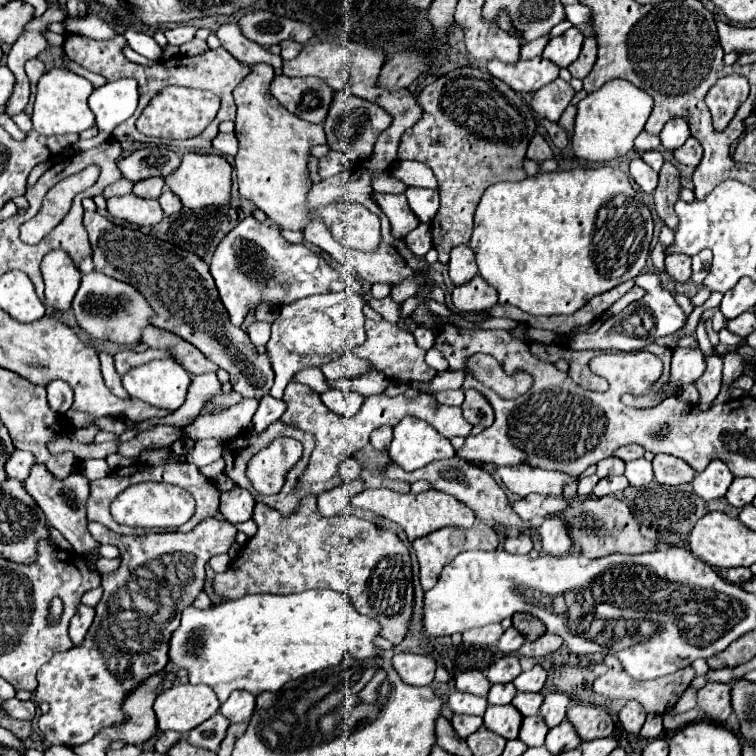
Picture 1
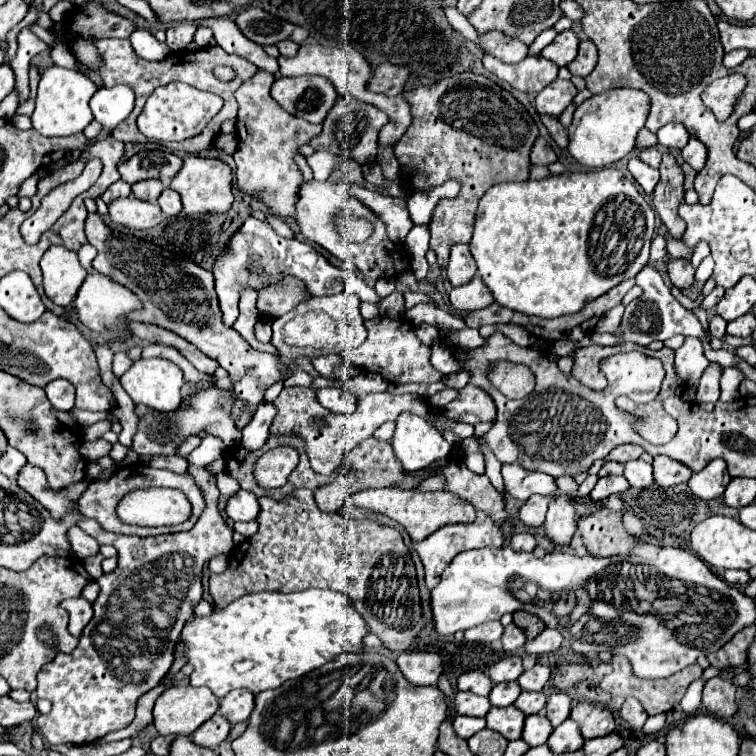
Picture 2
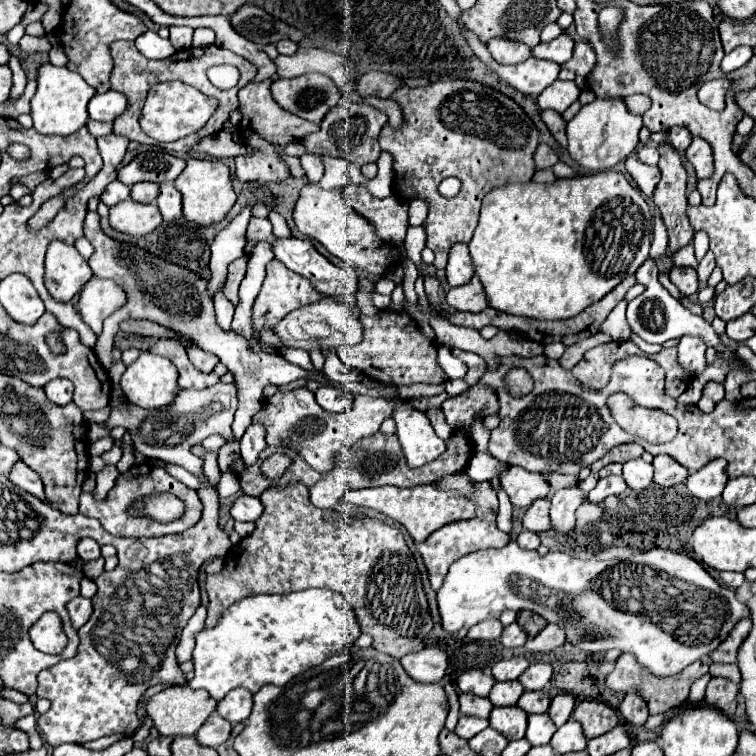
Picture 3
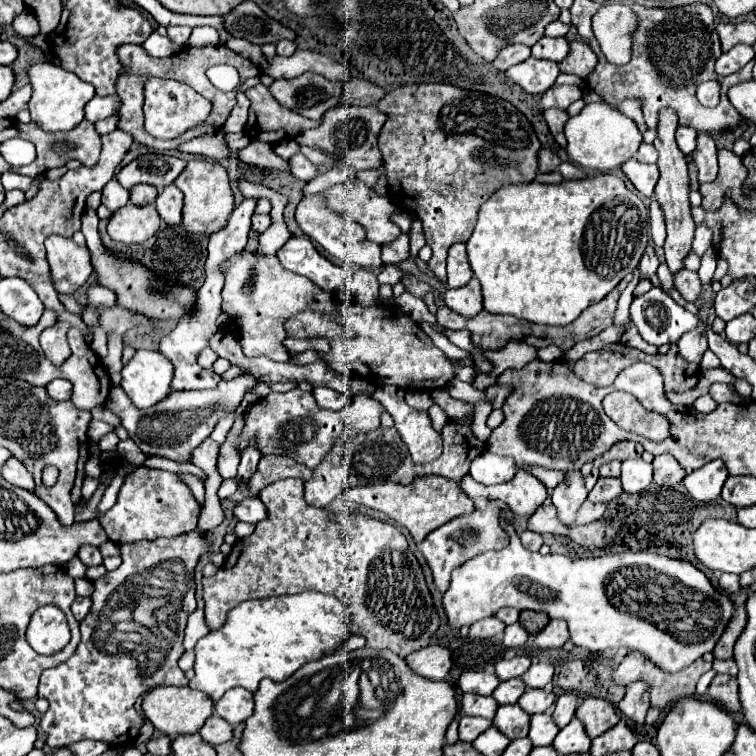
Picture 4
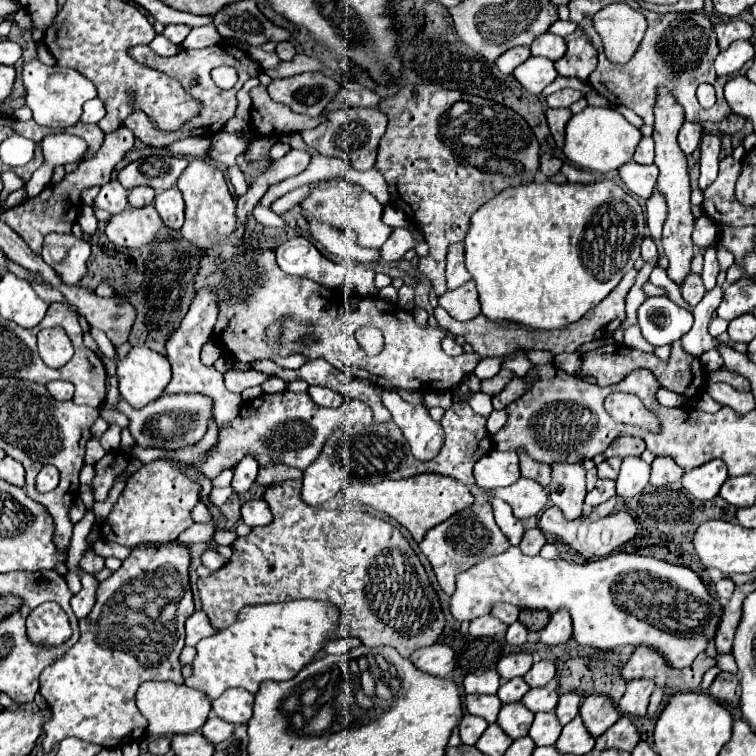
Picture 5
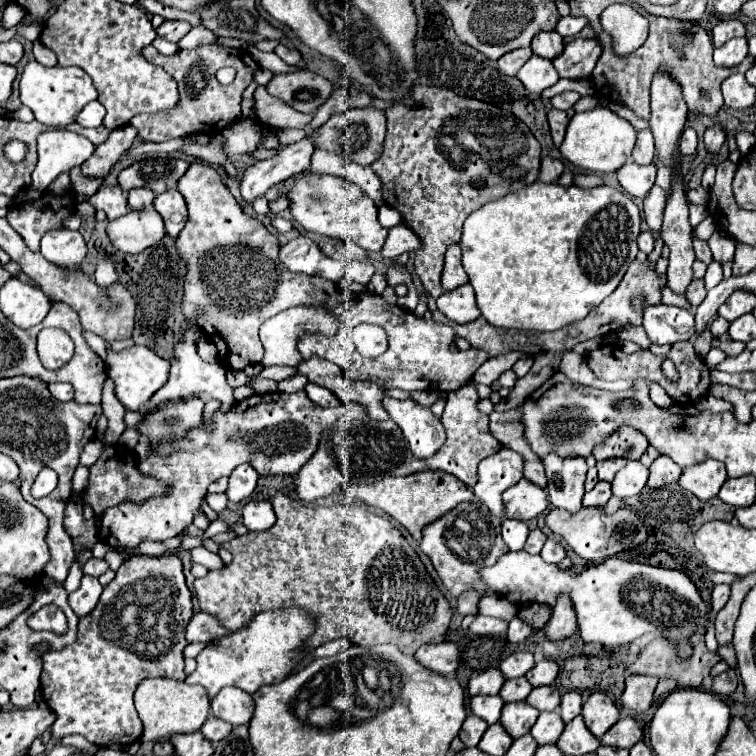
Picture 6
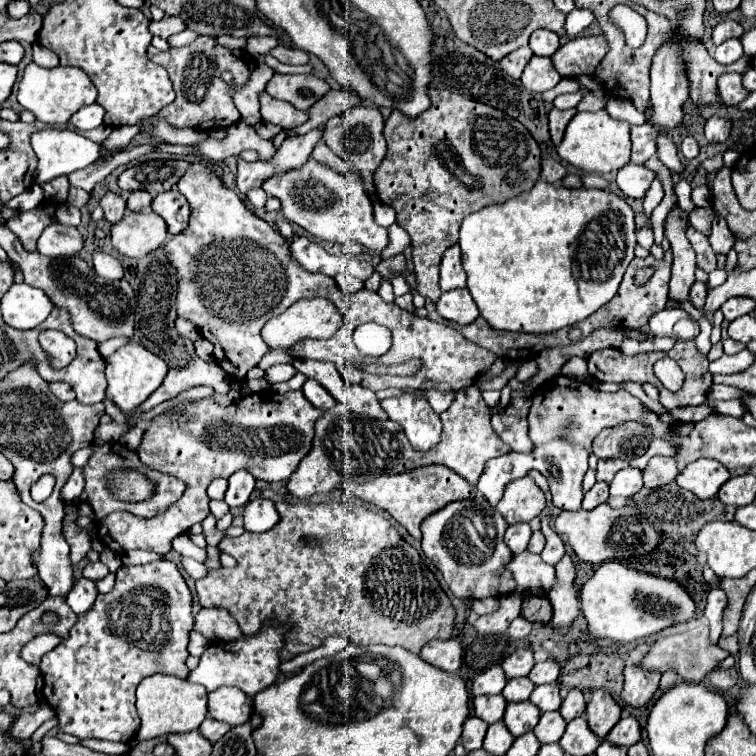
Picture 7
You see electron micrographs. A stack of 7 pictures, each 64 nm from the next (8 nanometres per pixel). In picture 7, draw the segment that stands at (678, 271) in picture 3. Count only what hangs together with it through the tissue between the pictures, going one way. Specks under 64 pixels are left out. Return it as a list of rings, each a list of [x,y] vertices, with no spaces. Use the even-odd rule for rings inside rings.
[[[694,282],[690,288],[690,302],[700,310],[706,300],[706,284],[704,282]]]

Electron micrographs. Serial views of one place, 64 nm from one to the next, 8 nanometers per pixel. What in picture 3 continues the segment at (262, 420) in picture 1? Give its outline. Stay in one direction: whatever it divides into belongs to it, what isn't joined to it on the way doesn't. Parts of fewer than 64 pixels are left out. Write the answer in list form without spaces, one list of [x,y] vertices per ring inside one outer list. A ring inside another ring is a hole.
[[[256,422],[256,424],[250,424],[240,440],[240,454],[242,454],[242,460],[244,464],[254,464],[258,454],[266,448],[266,428],[262,422]]]

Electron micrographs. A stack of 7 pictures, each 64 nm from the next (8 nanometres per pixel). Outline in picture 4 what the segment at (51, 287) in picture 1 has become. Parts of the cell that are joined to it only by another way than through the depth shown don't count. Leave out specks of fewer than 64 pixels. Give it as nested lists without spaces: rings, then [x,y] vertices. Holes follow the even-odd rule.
[[[50,236],[46,240],[46,254],[50,264],[50,276],[54,290],[64,296],[72,296],[92,274],[90,252],[74,244],[72,238]]]

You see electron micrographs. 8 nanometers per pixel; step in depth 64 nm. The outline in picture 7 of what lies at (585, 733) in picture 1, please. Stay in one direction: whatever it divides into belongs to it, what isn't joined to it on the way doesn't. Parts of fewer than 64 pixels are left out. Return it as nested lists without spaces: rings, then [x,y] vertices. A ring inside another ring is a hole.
[[[594,690],[584,716],[588,720],[590,730],[602,740],[610,732],[610,728],[614,728],[614,724],[620,720],[620,712],[622,706],[608,692]]]

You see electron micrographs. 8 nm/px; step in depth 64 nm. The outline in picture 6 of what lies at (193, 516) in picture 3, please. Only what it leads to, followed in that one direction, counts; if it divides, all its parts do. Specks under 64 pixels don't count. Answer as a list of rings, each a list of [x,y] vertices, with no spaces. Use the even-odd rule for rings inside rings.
[[[306,392],[254,394],[252,398],[238,402],[228,414],[216,412],[212,432],[206,432],[202,424],[196,432],[190,432],[184,442],[160,444],[148,460],[138,464],[144,476],[164,482],[166,492],[140,504],[126,500],[124,504],[108,508],[100,522],[100,540],[108,542],[110,546],[118,544],[124,548],[134,548],[142,540],[162,542],[178,536],[188,524],[192,524],[194,512],[200,508],[208,486],[216,478],[230,476],[232,470],[244,462],[252,464],[260,476],[296,474],[318,450],[322,432],[332,428],[338,418],[366,420],[368,412],[360,404],[320,408],[306,396]]]

